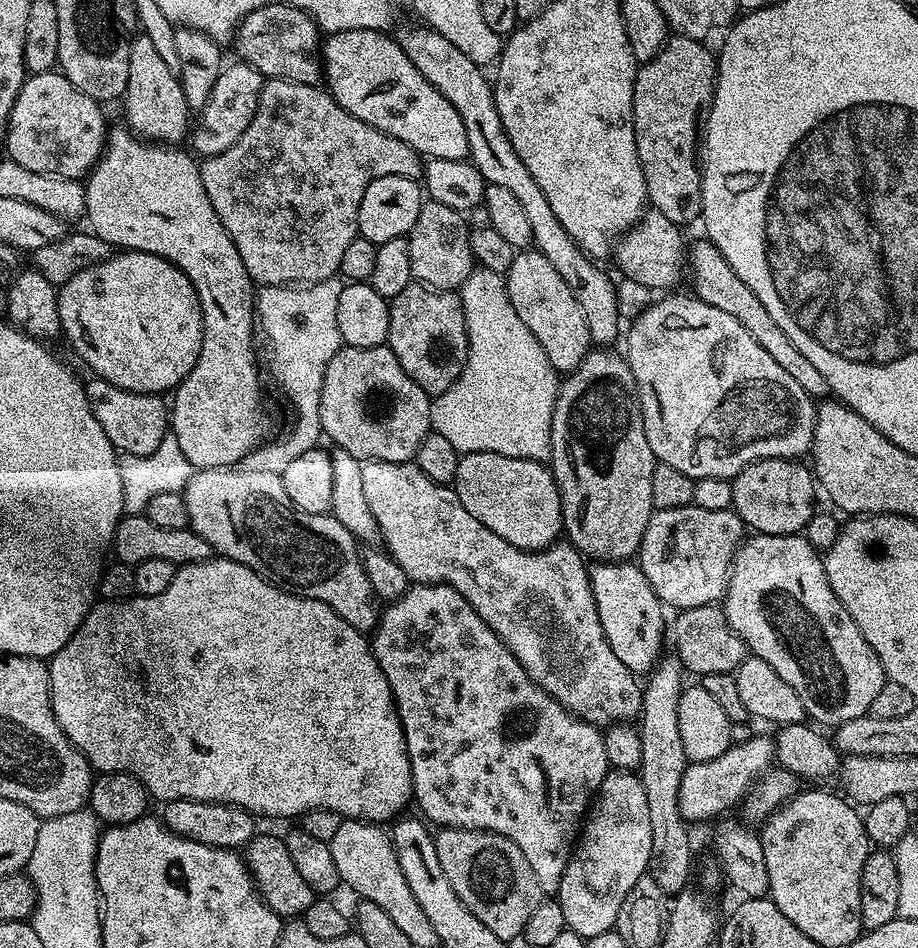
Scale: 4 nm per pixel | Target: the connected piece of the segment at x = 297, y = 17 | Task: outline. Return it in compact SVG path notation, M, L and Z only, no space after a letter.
M269 2L246 14L234 33L234 45L241 61L274 80L293 80L319 85L322 80L322 29L309 12L287 2Z

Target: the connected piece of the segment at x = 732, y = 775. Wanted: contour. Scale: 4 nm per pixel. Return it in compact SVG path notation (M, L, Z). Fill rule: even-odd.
M754 734L750 742L733 744L731 748L718 754L718 758L710 758L710 762L689 763L682 774L682 786L678 786L678 810L681 818L685 822L712 819L715 821L731 813L728 811L743 801L764 773L773 767L775 759L775 739L771 735Z

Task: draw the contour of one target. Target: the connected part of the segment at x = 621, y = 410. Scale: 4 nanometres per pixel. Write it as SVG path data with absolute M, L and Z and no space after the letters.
M592 350L587 358L572 372L563 377L560 392L556 396L554 418L552 419L552 458L550 471L556 480L560 491L560 505L564 515L563 531L573 548L581 556L592 562L628 562L639 553L642 534L646 534L646 526L653 514L652 499L650 498L650 482L654 479L654 470L658 463L656 455L650 450L650 442L646 442L644 429L644 412L640 408L640 391L634 382L634 374L630 370L627 359L620 356L616 350Z

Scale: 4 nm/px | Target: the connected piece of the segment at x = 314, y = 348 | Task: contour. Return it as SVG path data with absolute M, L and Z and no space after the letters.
M333 278L307 286L266 284L257 291L258 328L263 339L264 336L268 339L268 348L272 351L272 372L285 398L296 411L296 421L285 434L284 440L269 439L255 448L248 456L247 467L282 473L286 466L290 466L290 462L294 462L294 458L298 458L298 454L306 454L306 450L321 443L322 378L326 378L326 366L330 366L330 358L334 358L342 346L338 334L338 294L341 287L341 281Z

